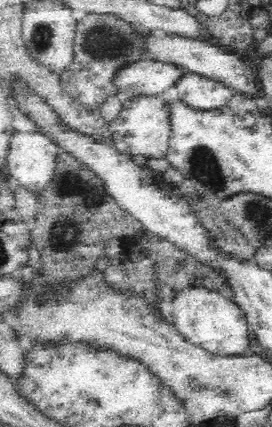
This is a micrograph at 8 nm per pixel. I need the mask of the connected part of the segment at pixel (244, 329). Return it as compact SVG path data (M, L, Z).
M191 287L184 288L174 297L172 319L178 332L188 341L204 348L209 354L229 356L246 353L252 331L238 305L217 291Z

